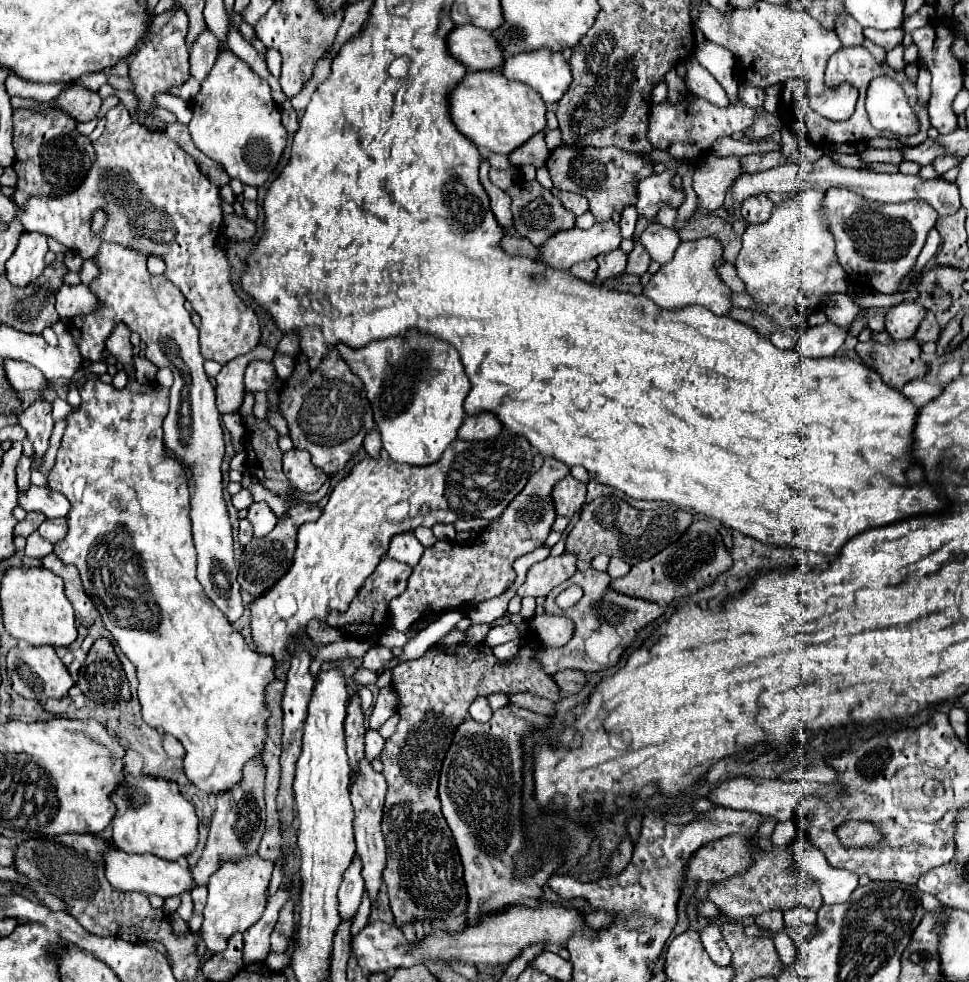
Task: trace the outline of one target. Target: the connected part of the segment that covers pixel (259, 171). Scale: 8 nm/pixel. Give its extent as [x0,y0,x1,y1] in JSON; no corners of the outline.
[188,50,288,188]

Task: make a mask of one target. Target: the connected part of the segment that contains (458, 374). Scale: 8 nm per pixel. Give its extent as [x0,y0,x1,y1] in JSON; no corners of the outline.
[338,330,468,466]

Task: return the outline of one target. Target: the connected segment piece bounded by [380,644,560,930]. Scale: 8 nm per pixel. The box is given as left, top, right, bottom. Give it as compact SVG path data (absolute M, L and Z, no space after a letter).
M436 644L428 648L428 652L412 662L404 662L392 670L392 686L398 694L398 716L400 722L396 732L386 740L386 746L380 754L382 758L382 774L388 782L388 794L384 804L384 818L382 818L382 832L386 838L386 870L384 882L388 886L388 898L392 912L396 916L396 926L402 930L408 922L424 922L424 920L446 920L450 916L460 916L468 904L466 884L462 876L462 862L456 850L452 832L440 812L440 798L438 798L438 778L444 756L450 748L456 728L468 718L468 708L476 696L490 696L490 694L506 692L530 692L540 698L548 698L552 702L560 700L560 688L550 674L534 658L534 648L530 644L520 646L518 654L508 660L498 660L488 644L456 644L456 646L442 646Z

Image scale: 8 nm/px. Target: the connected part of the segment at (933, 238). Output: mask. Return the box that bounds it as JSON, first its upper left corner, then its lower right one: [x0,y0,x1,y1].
[916,230,940,270]

